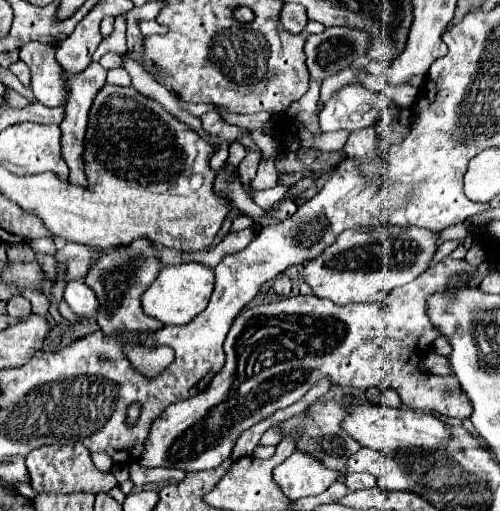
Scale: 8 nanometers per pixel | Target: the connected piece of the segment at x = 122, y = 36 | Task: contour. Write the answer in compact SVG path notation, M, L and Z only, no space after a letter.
M120 16L114 20L112 36L108 36L104 42L100 42L100 46L98 46L98 50L94 52L92 58L100 60L106 52L120 52L120 54L126 52L126 24Z

